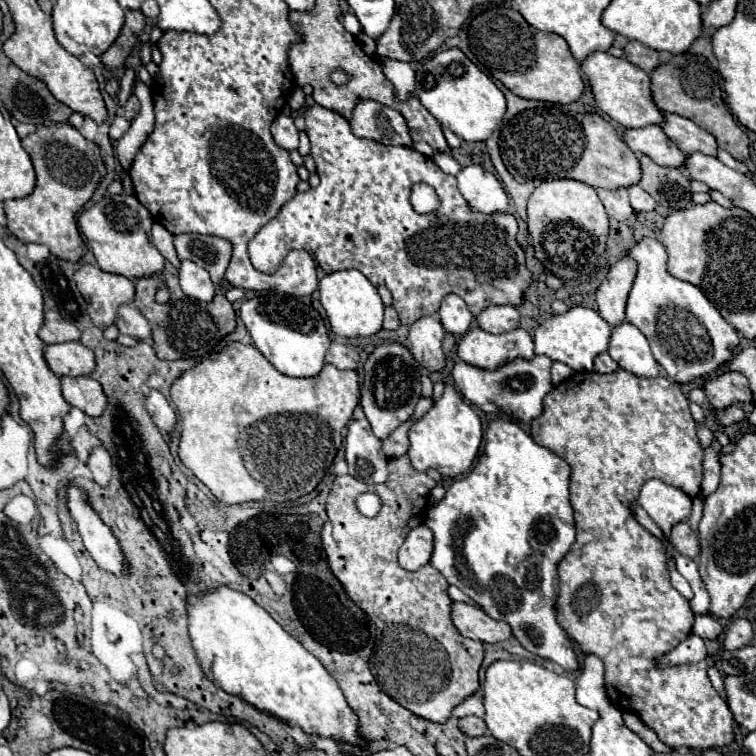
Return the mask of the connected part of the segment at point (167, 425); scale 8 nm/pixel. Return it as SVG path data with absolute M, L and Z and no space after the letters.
M148 389L148 395L146 395L146 409L150 413L150 417L154 419L154 423L170 433L174 429L174 423L176 423L176 413L172 411L172 407L168 405L168 401L164 399L164 395L156 389Z

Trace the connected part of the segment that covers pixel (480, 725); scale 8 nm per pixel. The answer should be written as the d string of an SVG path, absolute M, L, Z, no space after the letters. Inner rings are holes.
M462 717L458 725L470 737L478 737L478 735L486 733L486 723L480 717Z

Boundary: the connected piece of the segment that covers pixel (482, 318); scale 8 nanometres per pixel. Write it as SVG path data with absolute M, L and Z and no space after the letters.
M500 305L500 307L486 307L478 317L476 323L480 329L488 333L504 333L518 327L520 313L512 305Z

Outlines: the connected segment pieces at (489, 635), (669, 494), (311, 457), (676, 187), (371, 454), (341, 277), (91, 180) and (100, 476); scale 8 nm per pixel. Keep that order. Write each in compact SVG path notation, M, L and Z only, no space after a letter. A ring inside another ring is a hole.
M468 603L452 605L452 621L462 637L484 643L502 643L512 639L512 629L504 621L496 621L486 615L482 609L476 609Z
M648 479L642 485L638 505L646 509L650 519L664 531L666 537L670 535L672 525L686 521L692 511L692 499L686 493L658 479Z
M228 343L226 349L222 349L220 353L212 355L210 359L205 359L202 363L198 363L194 369L182 373L170 387L170 395L172 401L178 409L180 421L182 421L182 433L180 433L180 445L178 445L178 457L180 461L194 473L196 479L200 479L216 499L220 499L222 503L244 503L244 501L292 501L298 499L302 495L308 495L316 489L316 485L322 481L322 477L326 475L328 467L332 465L340 445L342 445L342 429L348 425L348 421L352 419L354 409L358 407L360 401L360 379L358 373L352 369L338 369L334 365L326 365L322 369L320 375L316 377L288 377L282 375L278 369L274 369L270 365L270 361L256 351L254 345L242 345L242 343Z
M638 155L638 161L642 165L642 179L638 185L650 193L658 205L670 209L690 207L690 183L682 171L660 167L646 155Z
M354 419L348 425L344 449L352 477L368 485L384 483L388 479L388 457L382 451L382 441L372 435L372 427L366 419Z
M356 269L336 271L320 279L320 303L326 309L332 331L340 337L370 337L382 331L384 321L384 303L378 295L378 289L370 283L366 275Z
M50 125L22 139L22 147L28 151L34 163L36 187L28 197L4 201L8 229L24 243L40 243L46 245L50 253L60 259L80 261L80 257L86 253L86 243L80 237L76 216L84 208L86 201L94 195L98 183L106 173L98 145L86 141L70 125ZM54 177L62 177L62 183Z
M96 447L92 453L90 453L90 459L86 463L92 471L92 477L98 485L106 487L110 483L110 475L112 475L112 459L108 455L108 451L104 451L104 447Z

